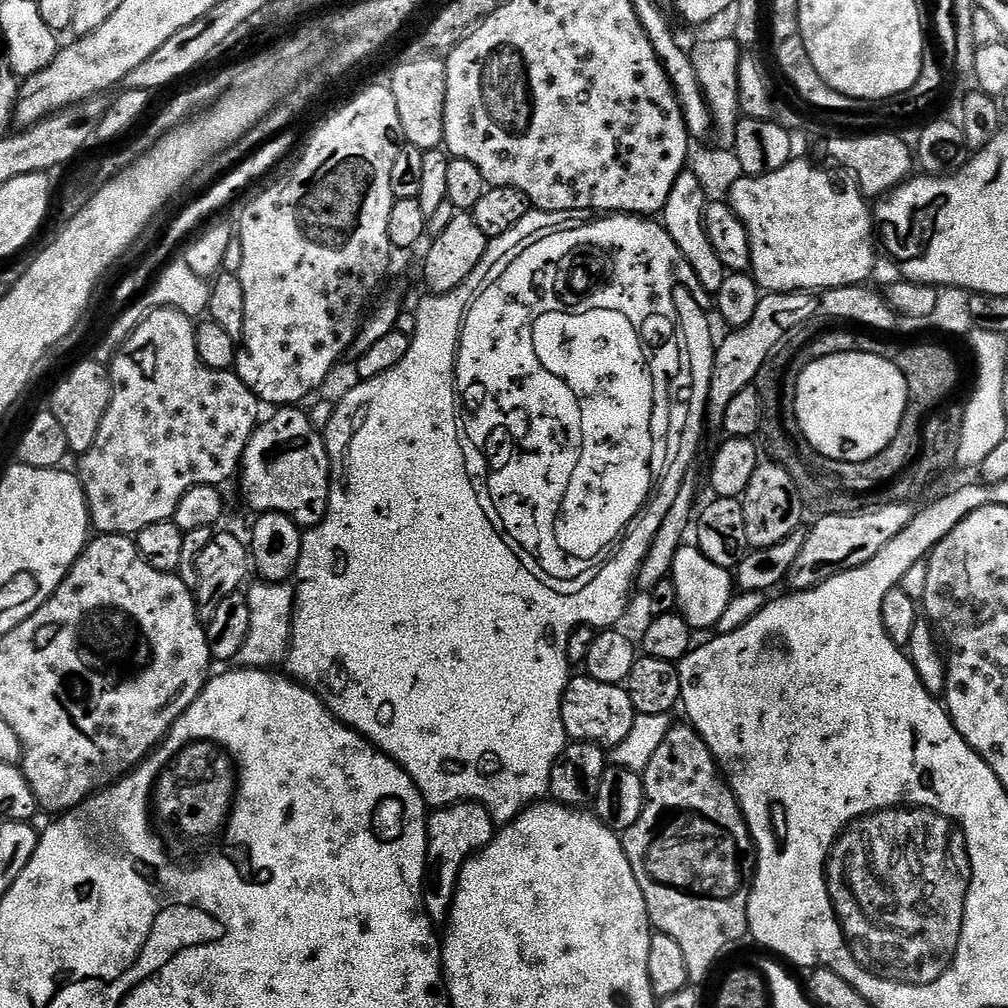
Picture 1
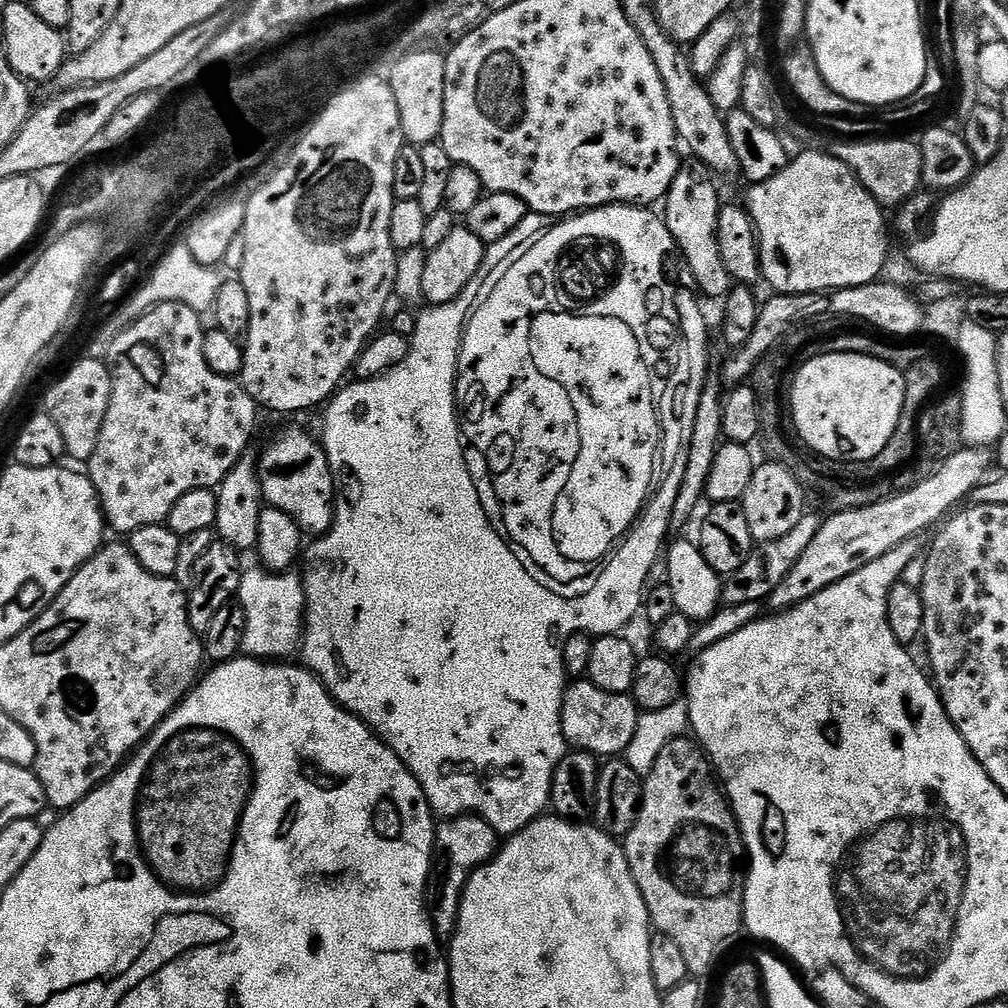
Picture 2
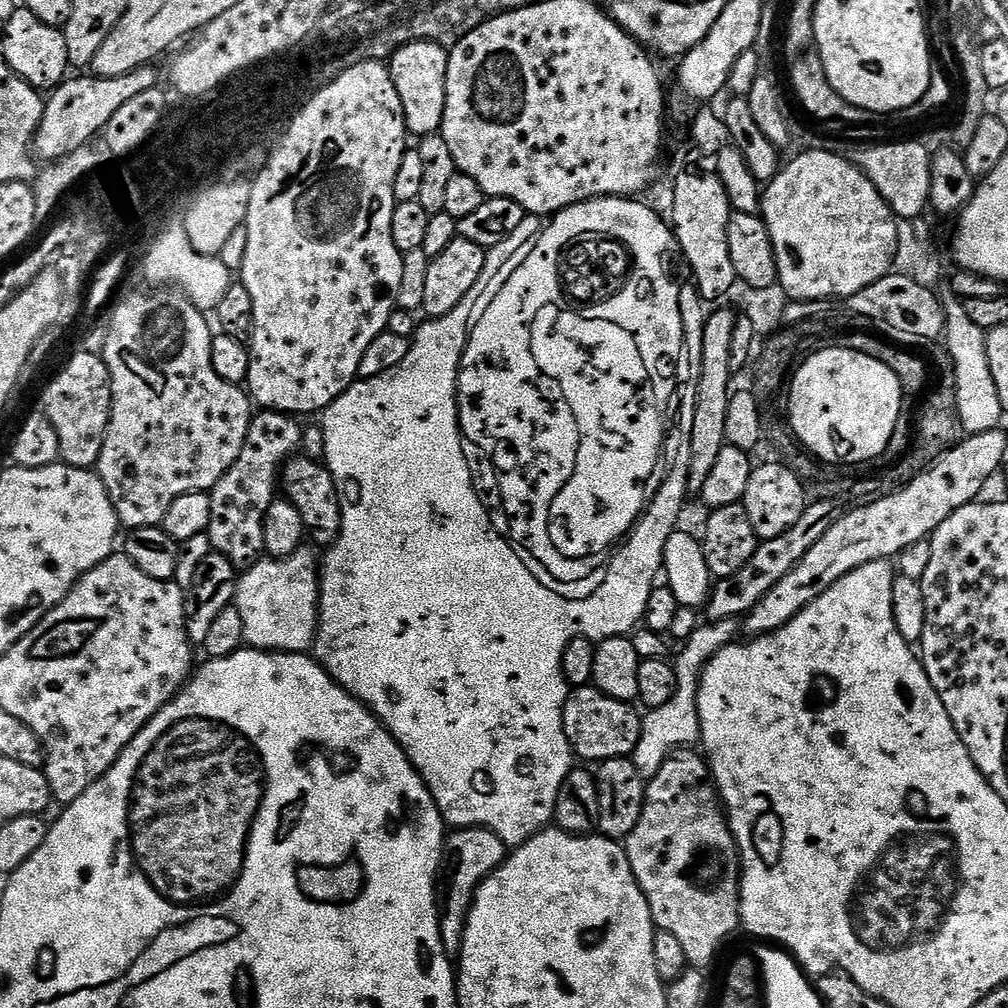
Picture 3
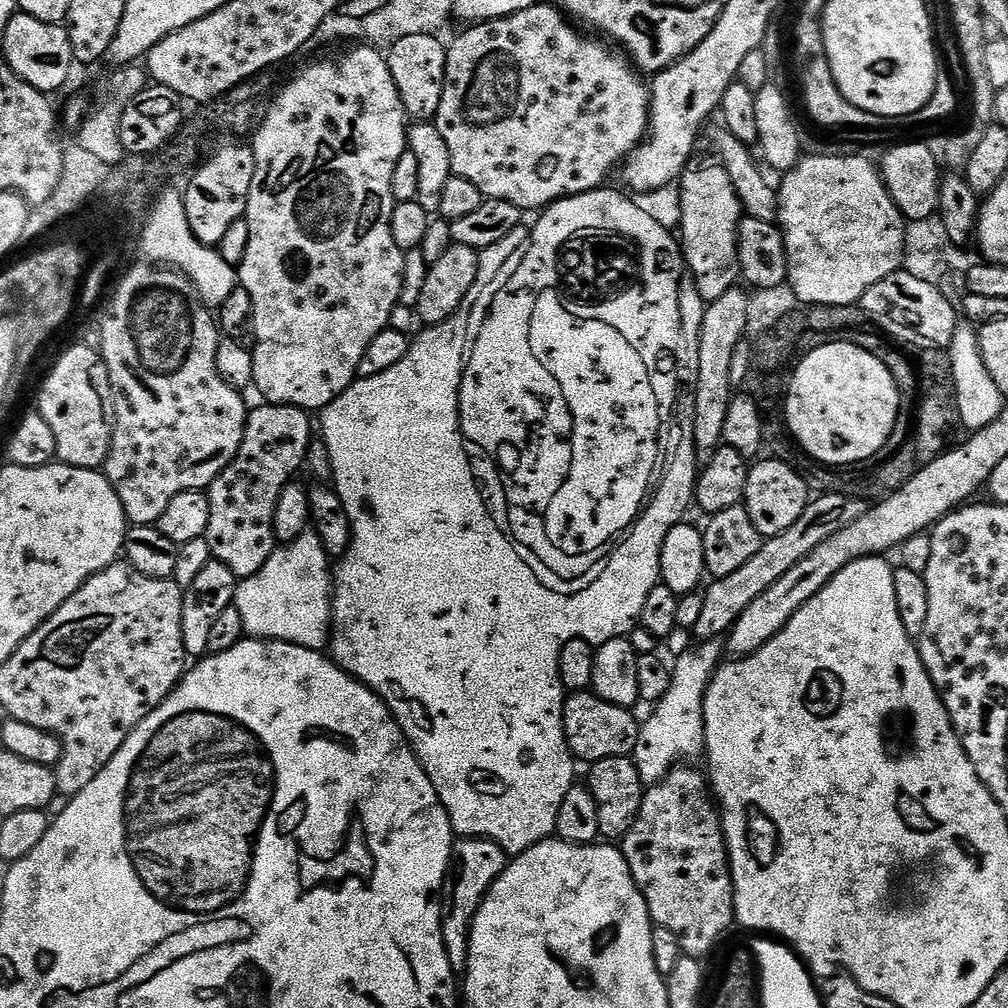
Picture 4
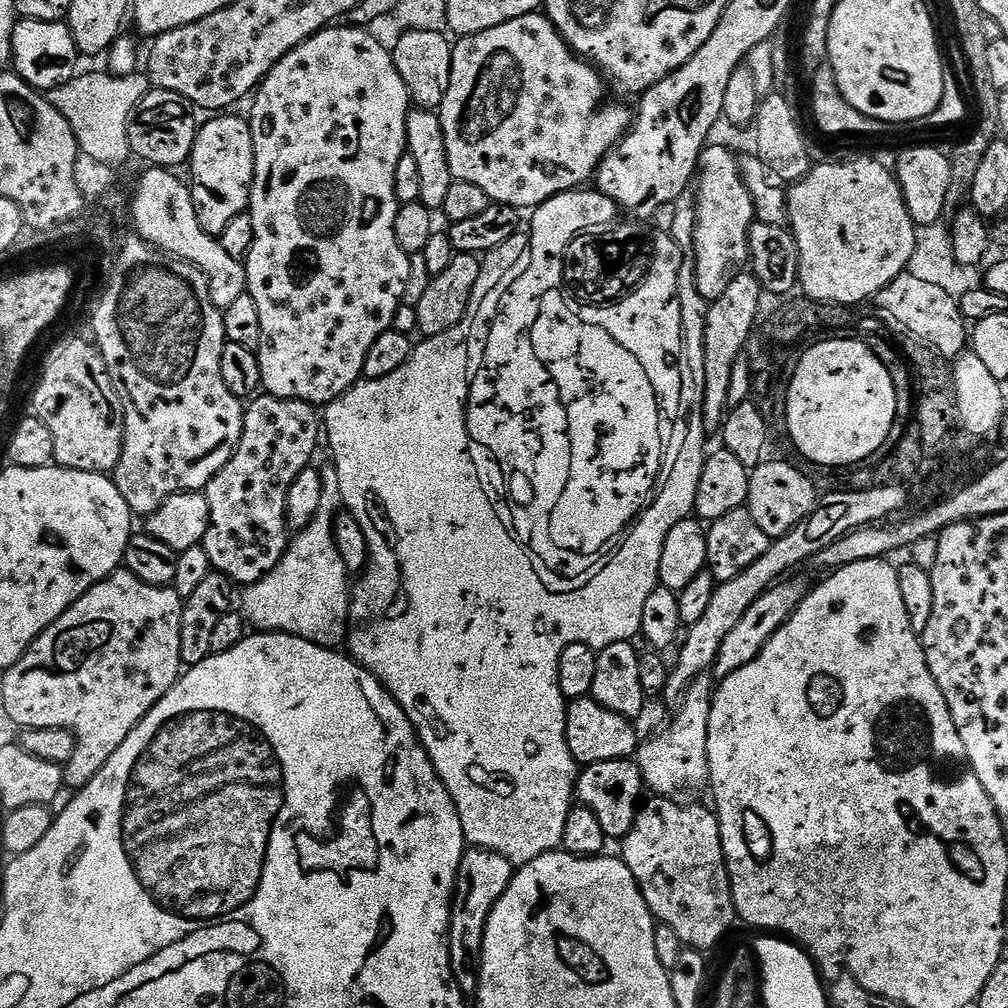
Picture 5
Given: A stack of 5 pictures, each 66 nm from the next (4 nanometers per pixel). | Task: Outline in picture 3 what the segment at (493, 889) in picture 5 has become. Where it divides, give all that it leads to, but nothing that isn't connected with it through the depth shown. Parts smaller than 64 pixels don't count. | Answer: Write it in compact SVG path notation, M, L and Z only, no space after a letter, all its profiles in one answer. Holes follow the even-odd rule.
M458 828L447 833L444 859L440 862L438 903L440 905L440 933L444 949L449 954L459 953L464 927L472 909L472 899L478 886L506 858L506 846L498 834L488 828Z

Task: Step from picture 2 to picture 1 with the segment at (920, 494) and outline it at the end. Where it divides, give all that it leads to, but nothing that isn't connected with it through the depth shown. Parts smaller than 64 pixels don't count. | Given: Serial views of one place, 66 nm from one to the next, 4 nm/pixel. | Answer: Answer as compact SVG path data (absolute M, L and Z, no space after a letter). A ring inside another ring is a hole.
M911 503L907 504L885 504L880 508L869 507L850 514L838 514L837 516L821 516L815 521L813 528L806 531L806 542L802 542L802 551L798 558L794 558L794 566L790 566L787 587L794 592L805 592L811 588L817 588L822 582L842 574L846 570L854 570L874 558L886 542L890 542L906 526L910 526L914 515Z

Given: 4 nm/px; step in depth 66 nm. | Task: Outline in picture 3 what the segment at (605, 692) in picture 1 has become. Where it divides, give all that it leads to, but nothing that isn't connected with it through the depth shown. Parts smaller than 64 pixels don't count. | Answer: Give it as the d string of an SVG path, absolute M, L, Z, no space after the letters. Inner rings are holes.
M595 686L572 688L564 703L562 722L573 753L579 759L581 756L595 762L631 757L634 746L638 746L642 719L641 713L632 707L629 701L610 698L610 694L602 694Z

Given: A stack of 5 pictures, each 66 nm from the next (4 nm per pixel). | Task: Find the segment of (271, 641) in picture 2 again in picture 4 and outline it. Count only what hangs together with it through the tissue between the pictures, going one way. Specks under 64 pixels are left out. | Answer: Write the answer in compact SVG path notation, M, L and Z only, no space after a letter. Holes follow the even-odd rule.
M309 530L294 538L294 542L277 546L258 574L250 574L250 578L237 583L234 606L242 614L245 637L290 642L324 652L332 634L333 595L333 561L324 548L324 539Z

